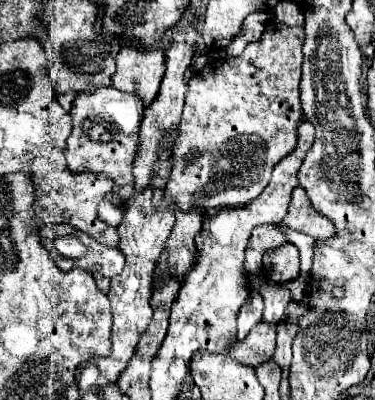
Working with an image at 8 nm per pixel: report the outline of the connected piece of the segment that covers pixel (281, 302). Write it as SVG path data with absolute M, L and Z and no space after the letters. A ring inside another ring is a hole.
M264 284L258 294L264 300L264 322L270 324L278 324L284 315L284 308L294 300L292 294L288 290L284 290L280 284L268 286Z

